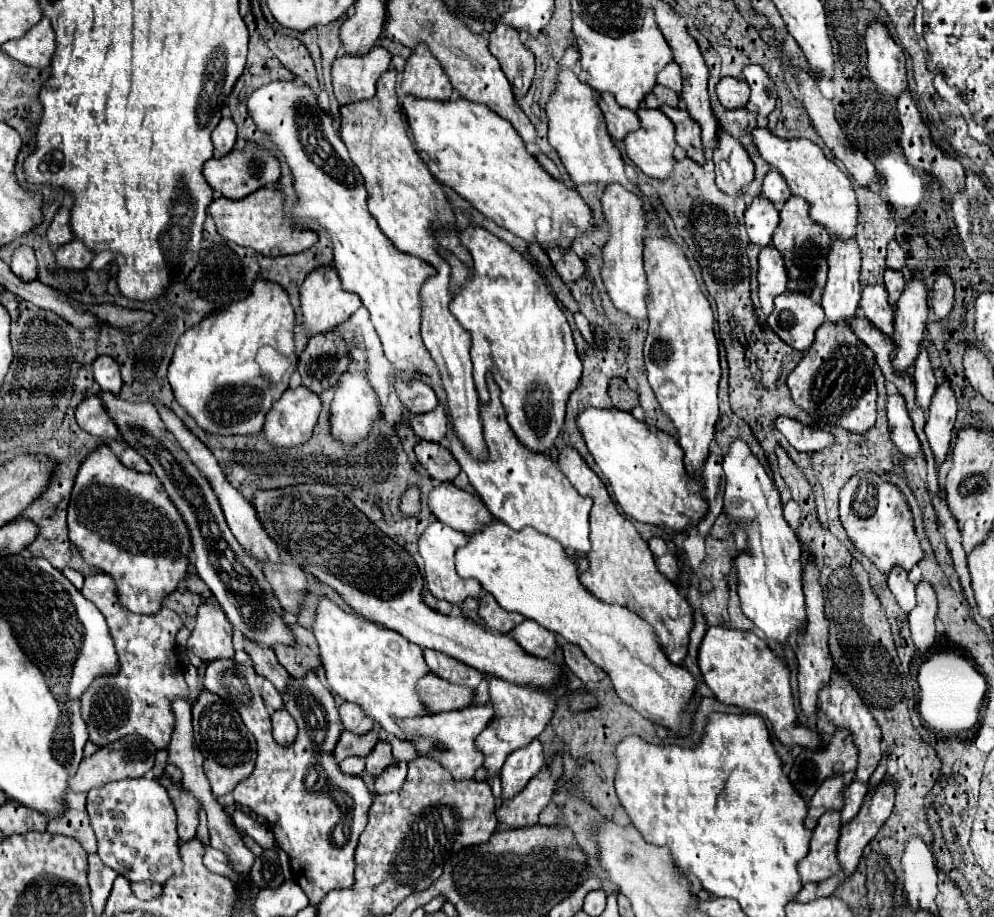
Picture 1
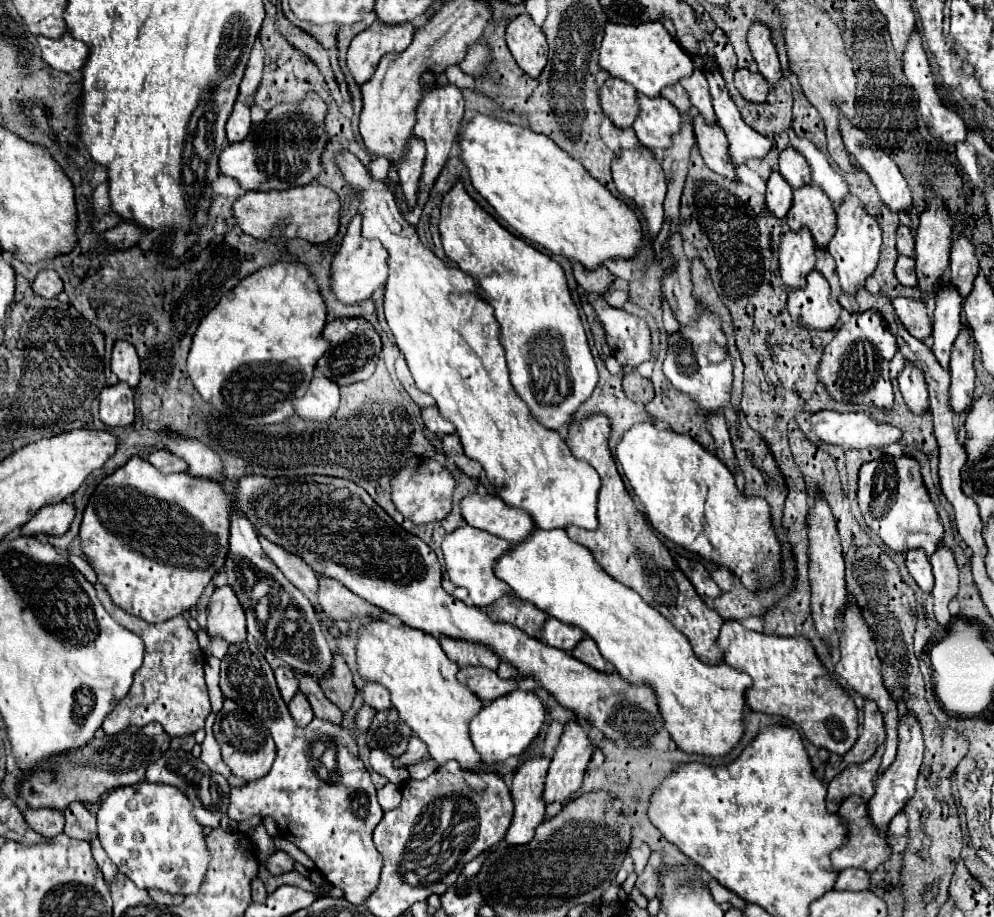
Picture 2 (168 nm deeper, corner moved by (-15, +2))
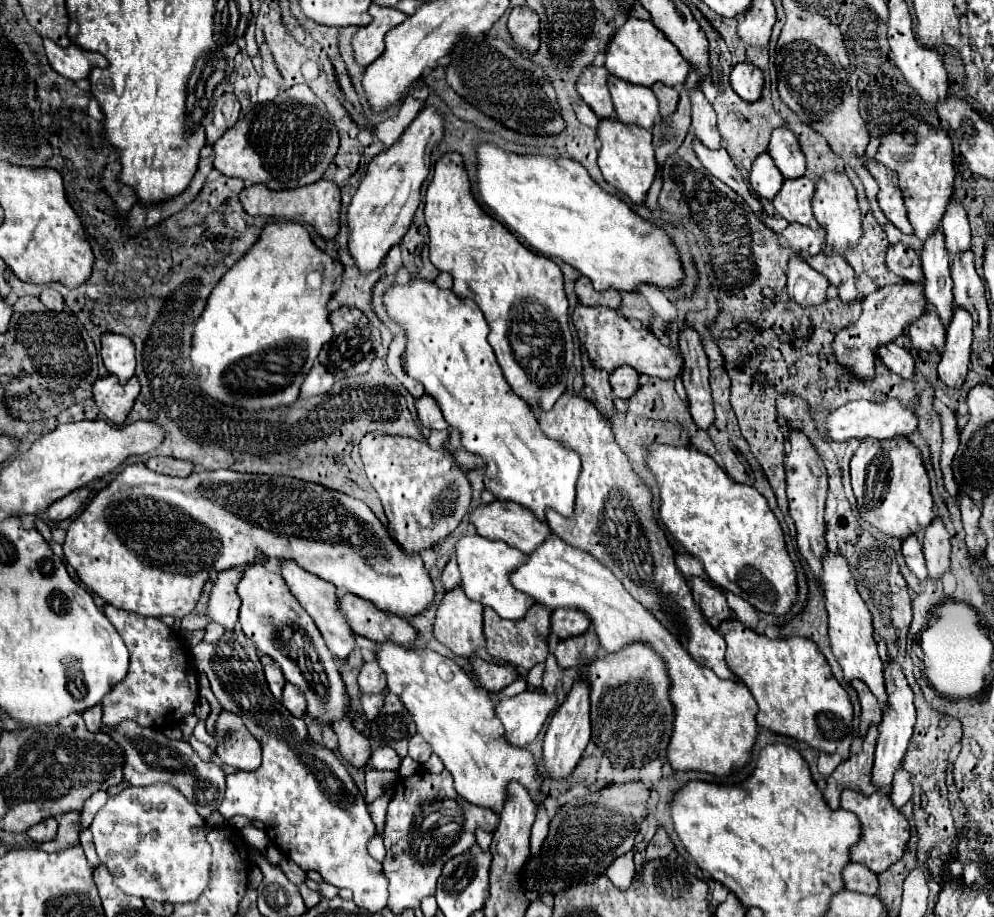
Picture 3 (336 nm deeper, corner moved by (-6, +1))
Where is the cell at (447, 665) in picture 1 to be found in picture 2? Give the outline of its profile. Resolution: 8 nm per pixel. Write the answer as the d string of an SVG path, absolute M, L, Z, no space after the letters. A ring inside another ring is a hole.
M446 636L440 638L440 644L442 644L442 650L448 654L448 658L458 666L484 666L488 670L498 670L498 664L500 664L498 656L494 656L494 652L490 652L484 646L452 640Z

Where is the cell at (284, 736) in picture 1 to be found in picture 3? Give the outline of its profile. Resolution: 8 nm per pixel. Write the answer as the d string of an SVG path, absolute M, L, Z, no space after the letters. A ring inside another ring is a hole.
M285 683L283 689L283 705L295 715L295 717L303 717L305 715L305 697L303 693L299 693L299 689L295 689L295 685Z

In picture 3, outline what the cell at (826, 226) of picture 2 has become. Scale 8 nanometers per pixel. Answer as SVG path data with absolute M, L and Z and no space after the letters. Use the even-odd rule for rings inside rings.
M805 175L797 179L785 179L781 191L773 199L777 213L785 217L789 223L797 221L809 225L813 219L813 209L811 209L813 189L815 189L813 181L809 181Z

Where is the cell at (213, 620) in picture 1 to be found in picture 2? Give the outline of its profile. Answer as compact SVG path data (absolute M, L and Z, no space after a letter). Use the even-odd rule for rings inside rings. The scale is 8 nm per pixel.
M230 586L216 588L208 604L208 636L222 638L228 644L246 640L244 610Z

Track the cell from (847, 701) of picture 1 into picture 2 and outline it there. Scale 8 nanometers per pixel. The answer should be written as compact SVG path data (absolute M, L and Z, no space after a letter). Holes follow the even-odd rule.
M848 602L848 608L840 620L838 626L840 632L840 662L836 664L836 676L848 684L852 690L856 690L862 698L866 700L874 700L882 712L884 718L884 728L886 728L886 750L882 756L882 764L878 768L878 776L892 764L894 756L896 756L896 744L898 744L898 712L896 712L896 704L890 698L890 694L886 692L884 684L882 684L882 674L880 674L880 658L876 654L876 644L872 640L872 632L868 630L868 626L864 624L858 608L854 604Z

